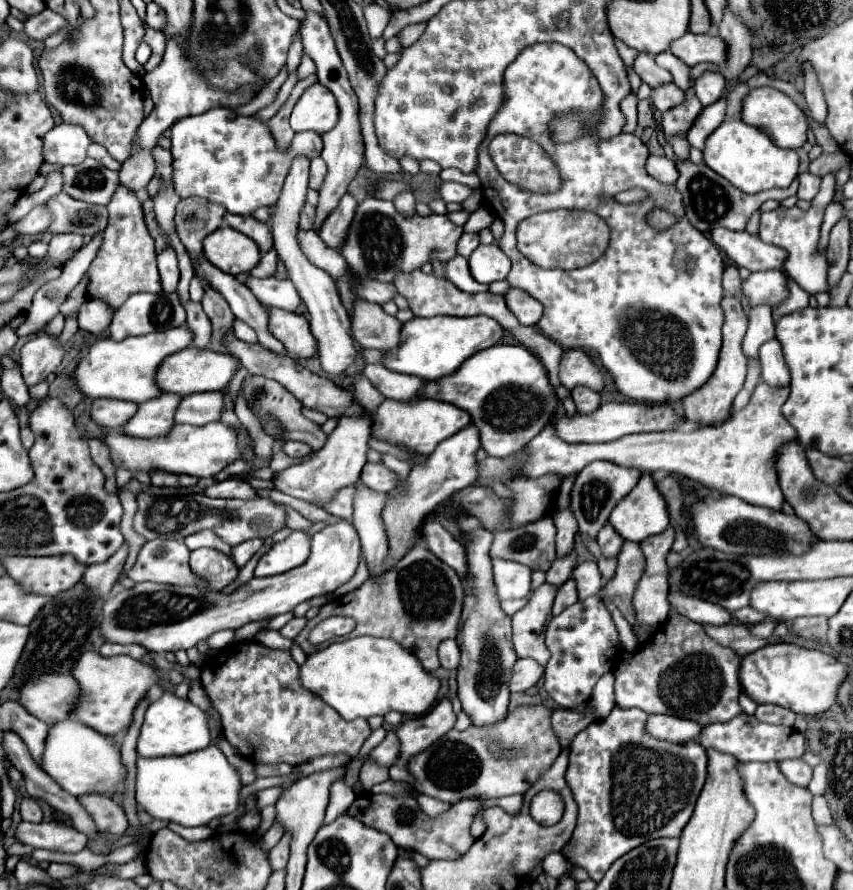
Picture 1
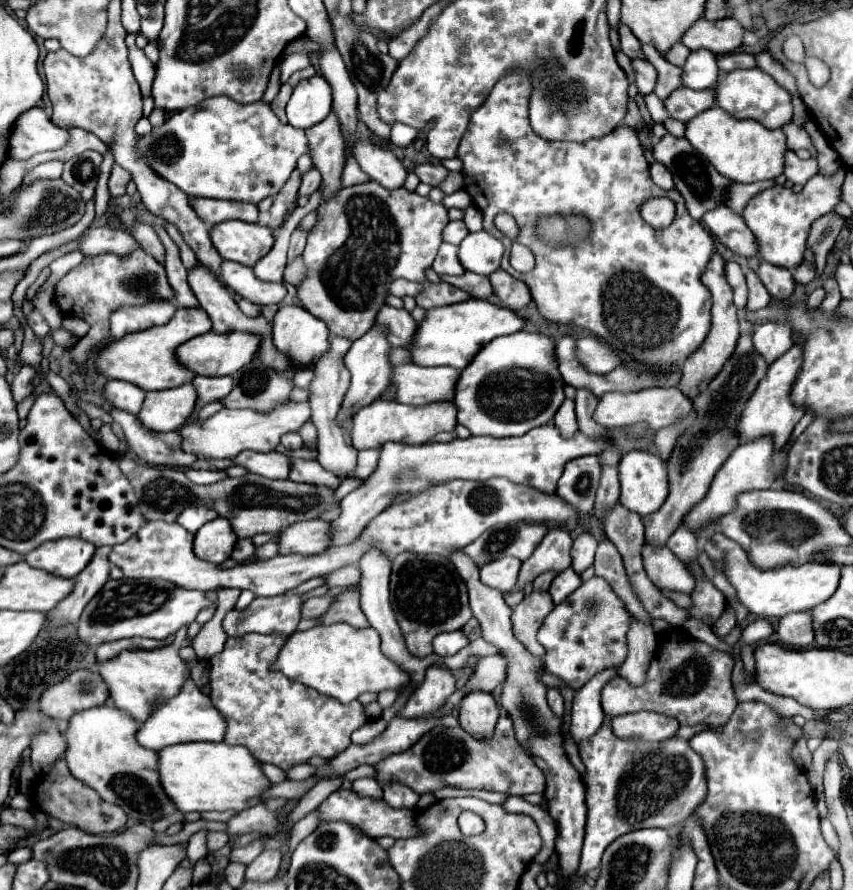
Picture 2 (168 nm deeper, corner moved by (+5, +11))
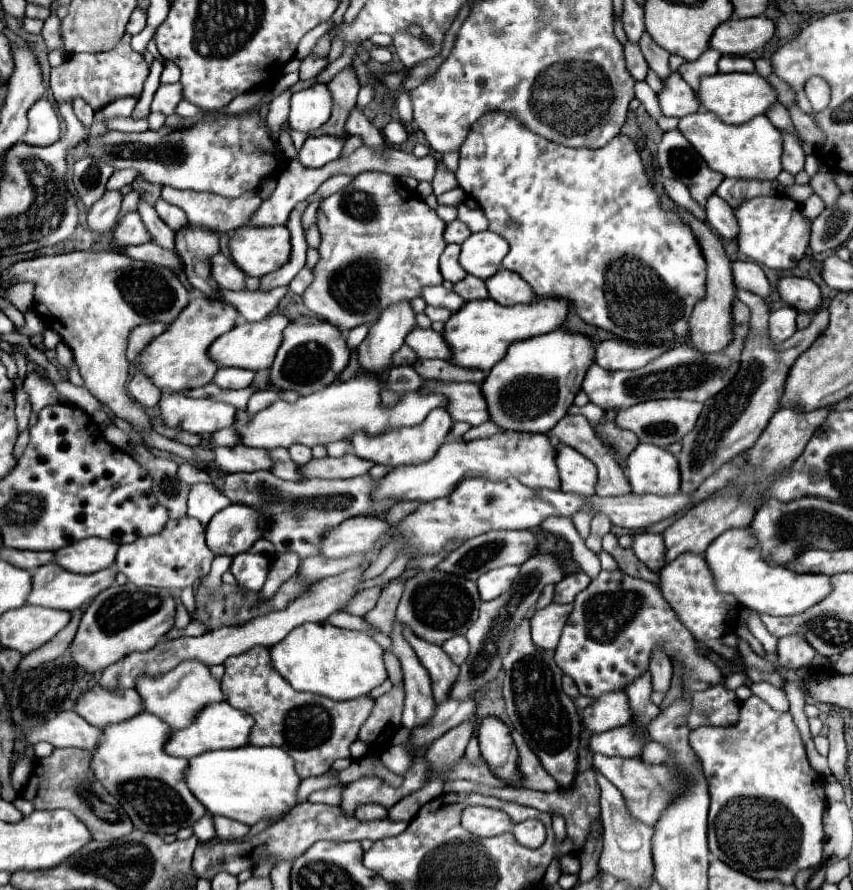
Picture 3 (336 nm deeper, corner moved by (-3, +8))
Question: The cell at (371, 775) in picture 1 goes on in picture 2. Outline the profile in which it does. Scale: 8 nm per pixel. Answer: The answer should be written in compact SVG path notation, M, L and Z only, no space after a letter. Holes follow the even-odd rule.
M374 777L356 779L356 781L352 783L352 789L354 789L358 795L364 795L364 797L374 797L374 799L380 799L380 797L382 797L382 789L380 789L380 785L376 783Z

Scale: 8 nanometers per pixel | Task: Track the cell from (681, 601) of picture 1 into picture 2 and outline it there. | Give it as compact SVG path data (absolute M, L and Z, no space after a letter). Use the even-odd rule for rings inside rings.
M644 545L642 555L644 555L644 569L650 581L658 589L692 595L692 589L696 583L692 573L686 569L686 565L680 559L676 559L676 555L672 555L668 547L654 549Z

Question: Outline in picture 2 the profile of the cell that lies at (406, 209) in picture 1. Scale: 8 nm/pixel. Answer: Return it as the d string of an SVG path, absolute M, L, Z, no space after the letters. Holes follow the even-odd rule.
M356 141L354 157L360 163L360 167L382 187L400 189L404 185L406 169L400 163L400 159L394 153L390 153L390 149L374 145L370 141Z

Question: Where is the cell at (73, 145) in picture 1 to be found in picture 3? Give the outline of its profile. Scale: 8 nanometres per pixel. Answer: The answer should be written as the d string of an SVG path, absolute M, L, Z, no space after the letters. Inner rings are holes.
M42 96L28 110L28 132L24 134L24 142L32 146L48 146L54 144L60 136L60 122L52 102Z

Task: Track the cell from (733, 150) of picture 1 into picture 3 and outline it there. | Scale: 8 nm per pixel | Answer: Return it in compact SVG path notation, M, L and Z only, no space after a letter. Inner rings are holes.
M696 112L680 118L678 130L688 138L694 150L706 160L706 164L726 178L752 178L752 180L776 180L782 172L782 134L762 114L740 126L724 124L710 112Z

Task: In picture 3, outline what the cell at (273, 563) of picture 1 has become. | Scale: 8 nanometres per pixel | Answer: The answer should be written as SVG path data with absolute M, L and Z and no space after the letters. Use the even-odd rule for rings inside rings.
M356 516L342 522L324 536L322 556L340 558L344 554L364 554L380 542L380 534L388 530L388 522L378 516Z

